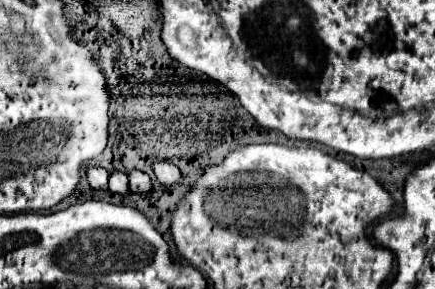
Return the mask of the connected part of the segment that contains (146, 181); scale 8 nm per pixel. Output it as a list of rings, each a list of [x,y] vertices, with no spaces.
[[[133,169],[133,171],[127,173],[127,177],[129,177],[129,189],[133,193],[147,193],[151,189],[151,179],[143,171]]]

